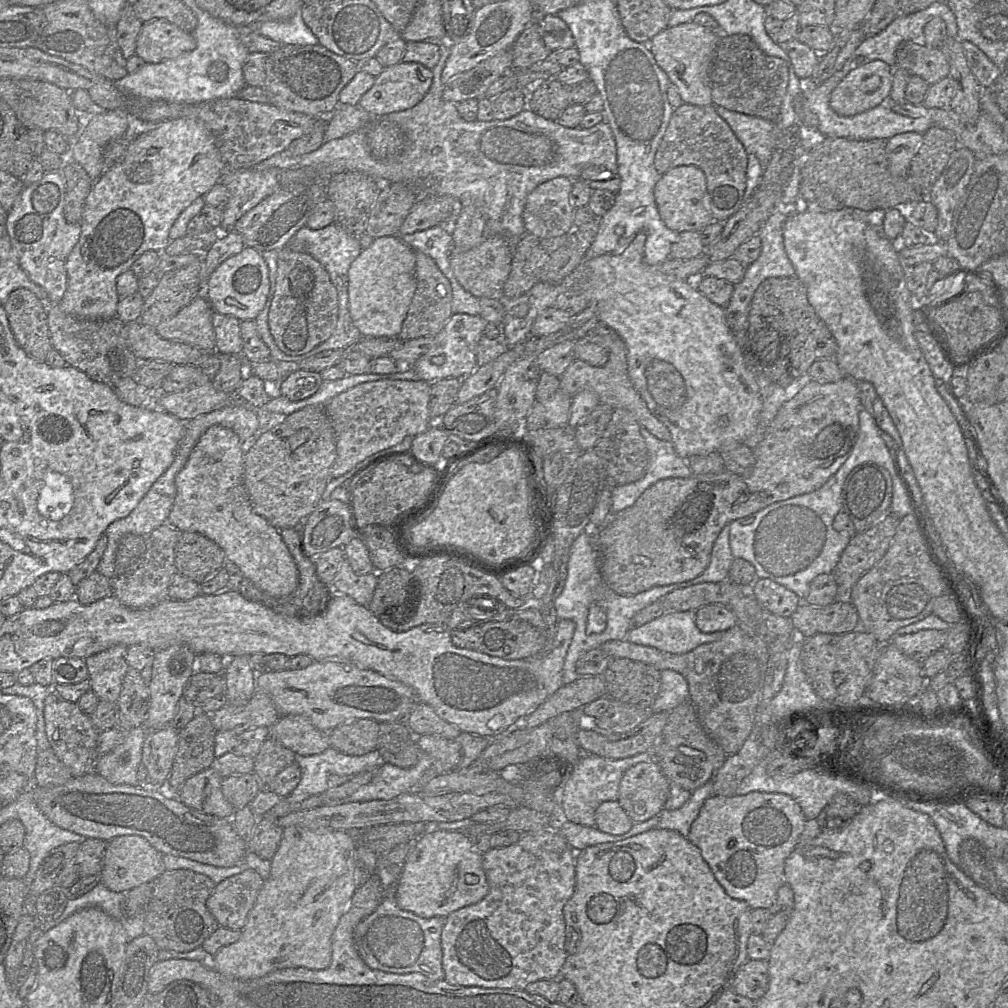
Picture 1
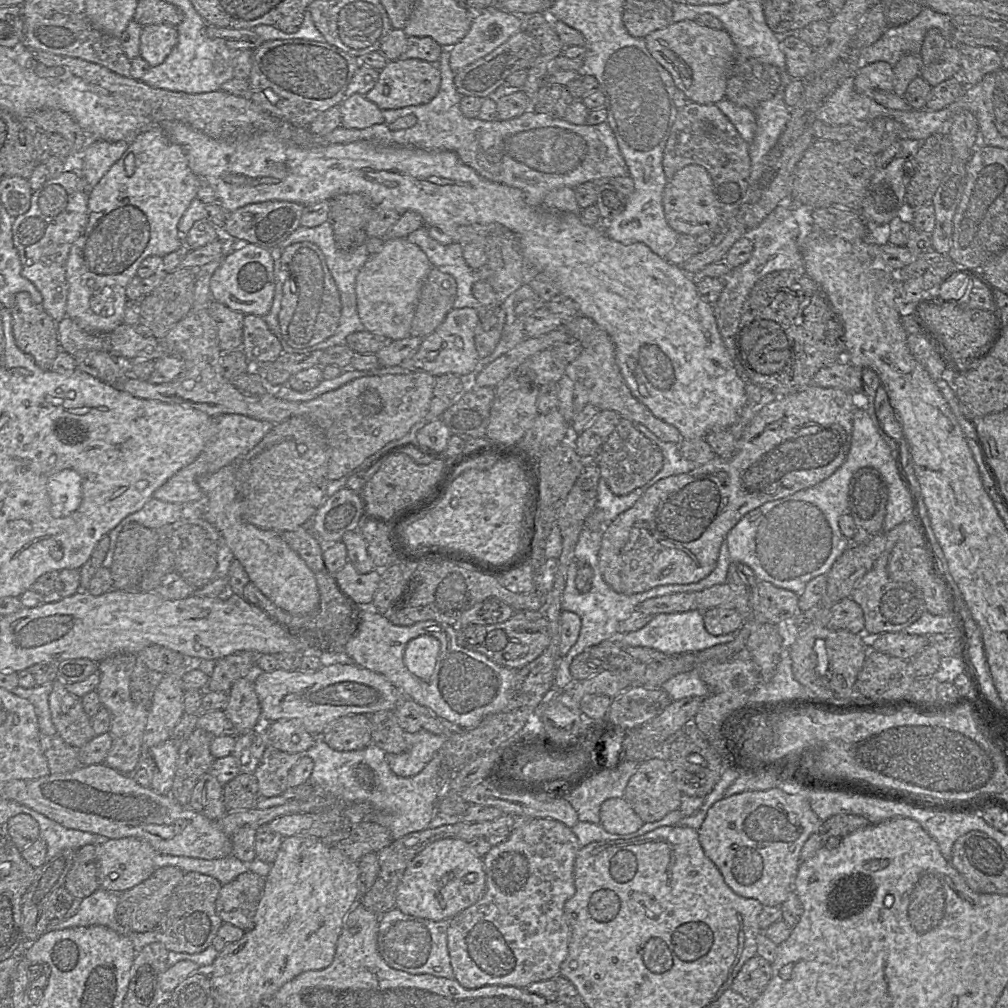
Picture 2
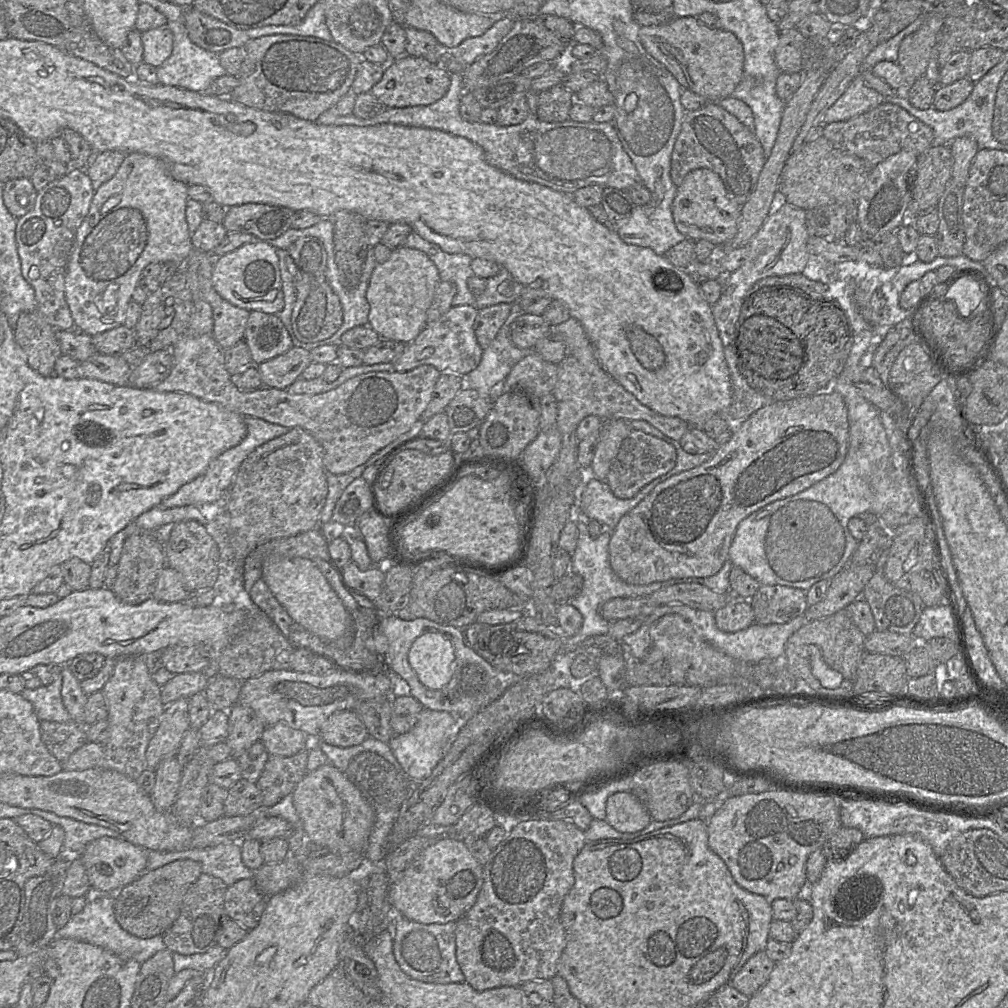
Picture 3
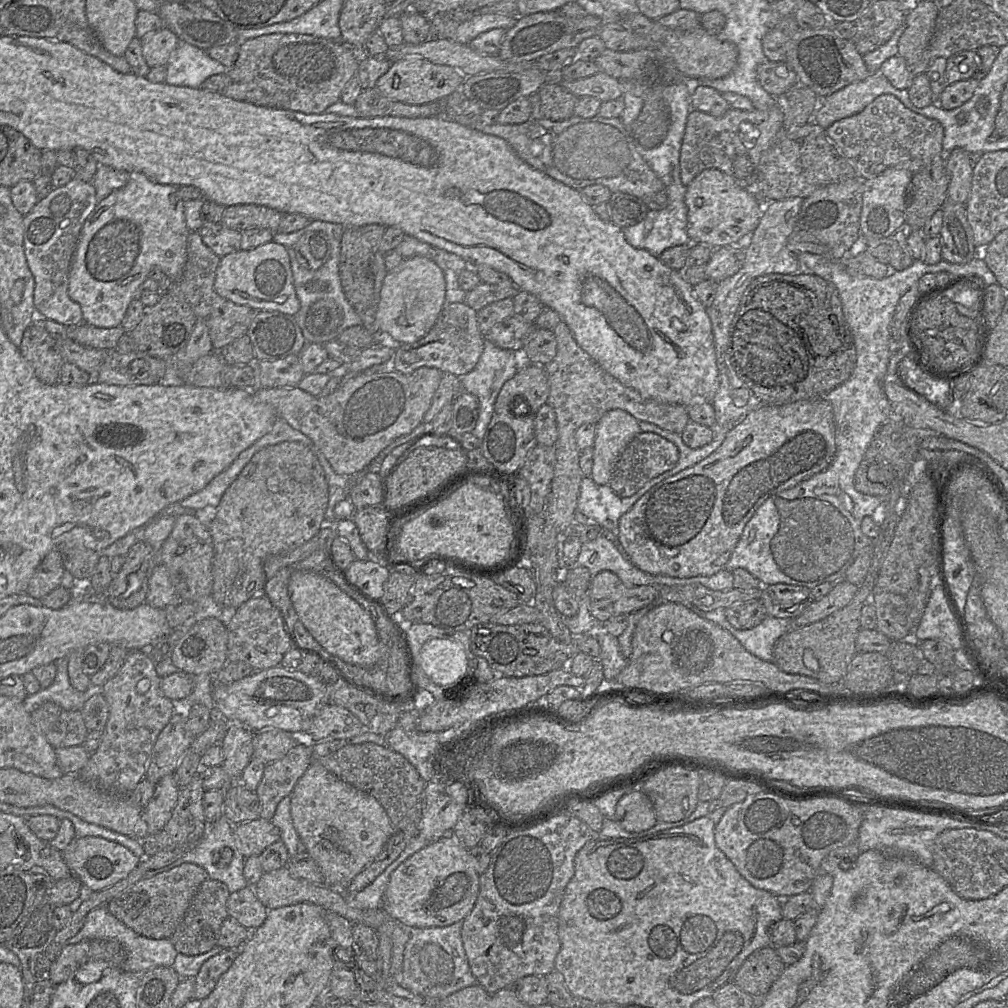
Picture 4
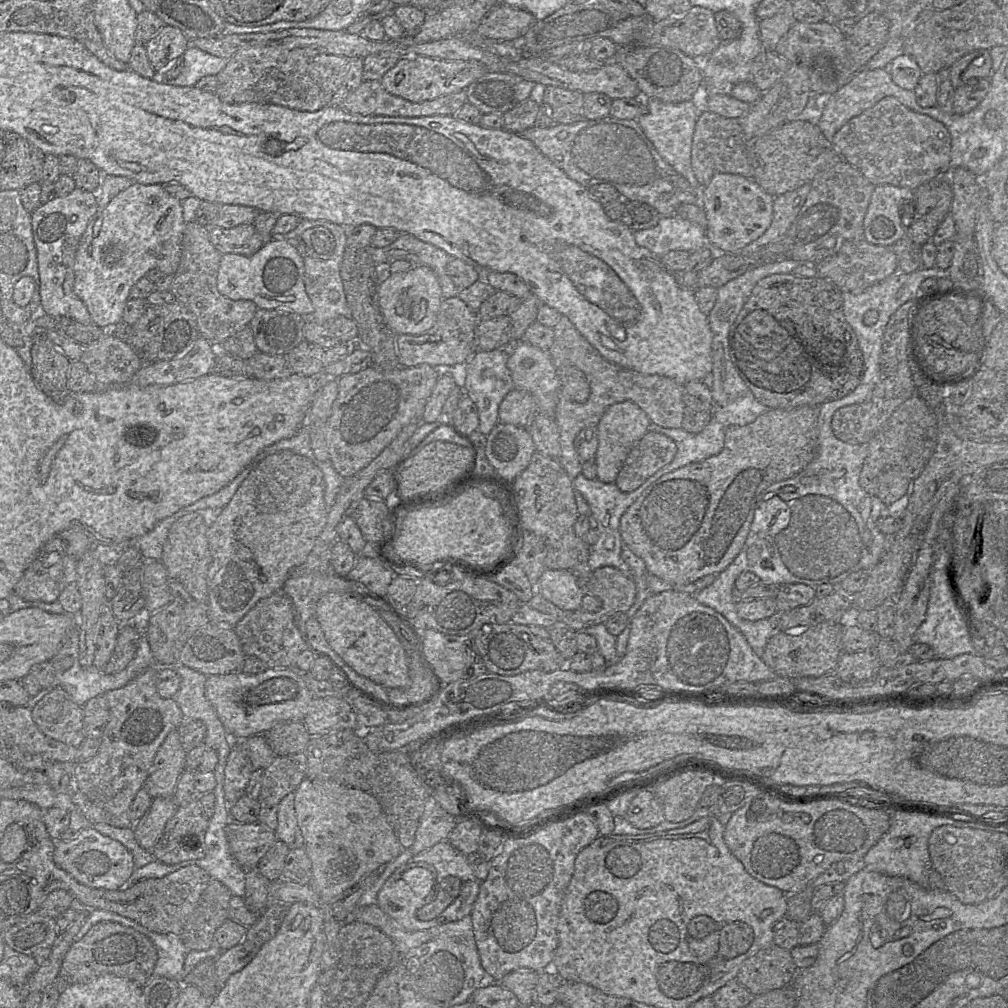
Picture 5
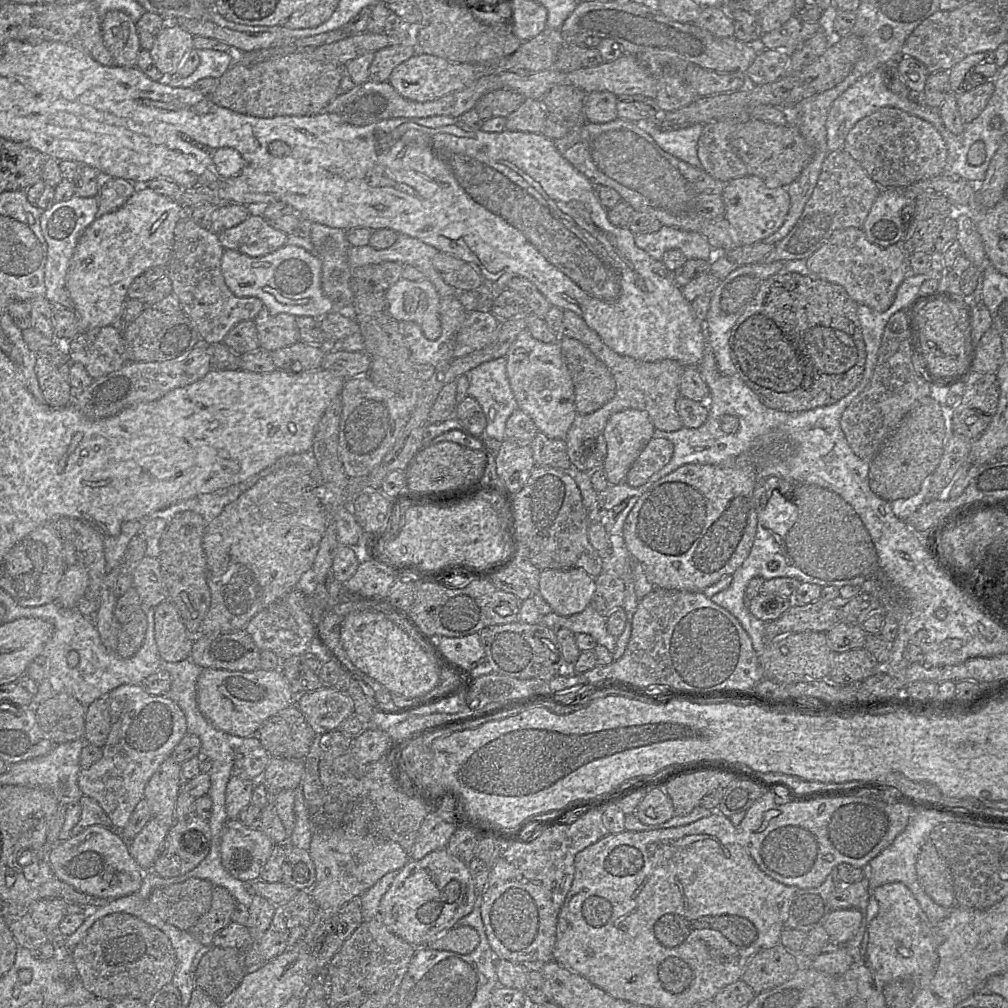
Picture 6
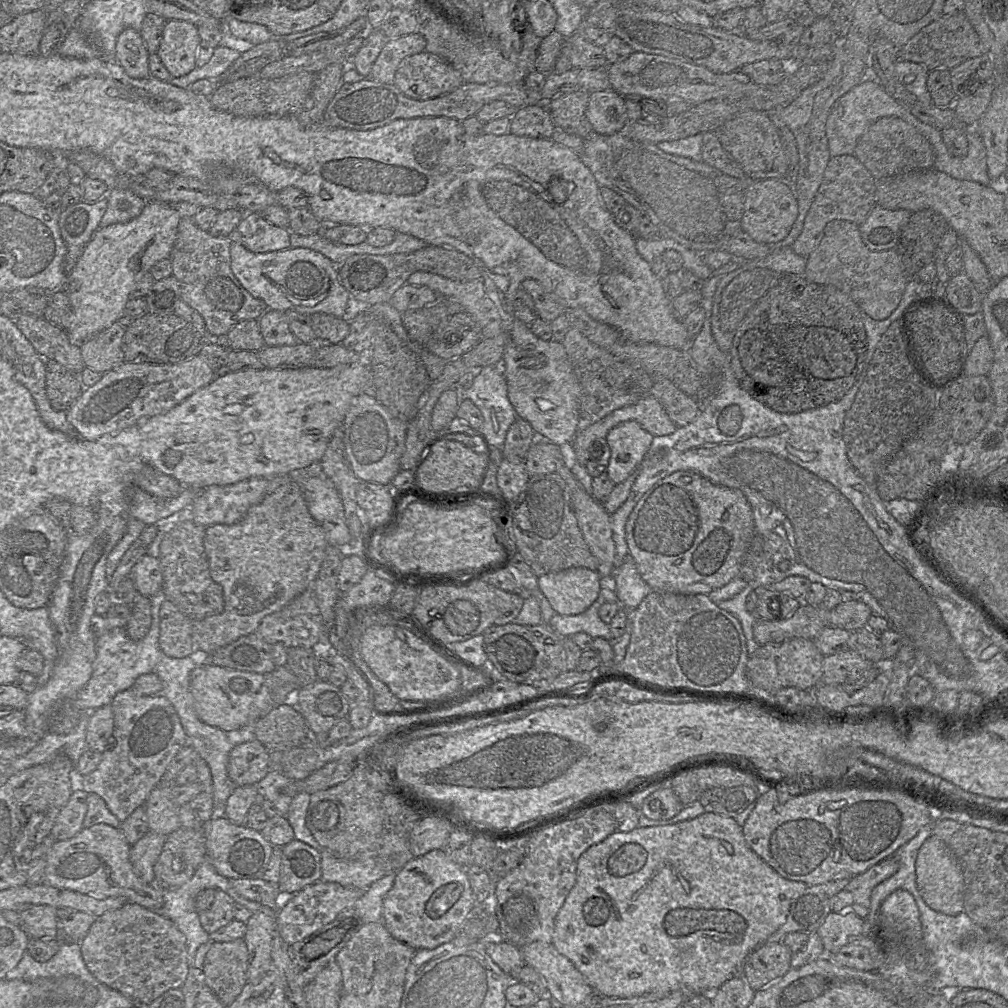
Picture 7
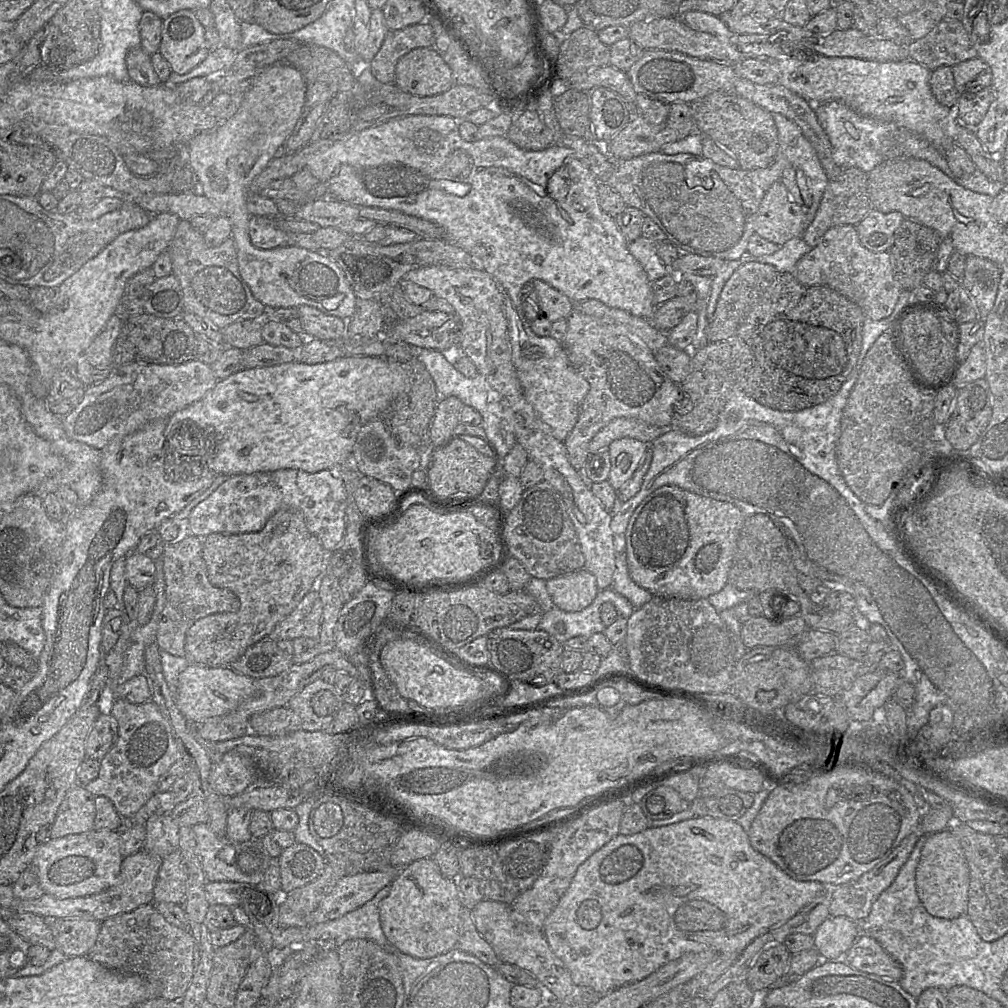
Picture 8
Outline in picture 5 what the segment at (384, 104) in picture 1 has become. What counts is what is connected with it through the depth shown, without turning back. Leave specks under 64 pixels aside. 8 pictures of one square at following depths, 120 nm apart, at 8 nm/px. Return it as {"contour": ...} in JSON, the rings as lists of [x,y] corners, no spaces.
{"contour":[[[427,56],[402,57],[387,71],[380,82],[392,95],[421,103],[441,96],[465,91],[474,81],[488,73],[486,66],[478,61],[450,61]]]}

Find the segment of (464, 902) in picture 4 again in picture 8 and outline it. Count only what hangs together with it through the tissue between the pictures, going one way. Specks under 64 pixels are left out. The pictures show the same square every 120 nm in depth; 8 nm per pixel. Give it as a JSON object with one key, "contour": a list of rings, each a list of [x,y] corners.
{"contour":[[[430,857],[399,870],[390,884],[389,895],[379,904],[379,917],[381,928],[391,945],[401,953],[427,959],[457,947],[462,908],[456,880],[443,876]]]}

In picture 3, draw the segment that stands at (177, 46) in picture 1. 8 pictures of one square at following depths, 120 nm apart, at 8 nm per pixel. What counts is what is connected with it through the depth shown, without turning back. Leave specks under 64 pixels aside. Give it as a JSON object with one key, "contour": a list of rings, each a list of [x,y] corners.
{"contour":[[[166,26],[143,32],[143,62],[160,67],[171,56],[173,43],[173,33]]]}

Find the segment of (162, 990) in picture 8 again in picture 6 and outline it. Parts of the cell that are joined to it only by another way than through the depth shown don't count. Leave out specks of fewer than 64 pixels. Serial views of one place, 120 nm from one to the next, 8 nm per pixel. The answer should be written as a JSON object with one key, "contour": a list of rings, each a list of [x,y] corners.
{"contour":[[[119,912],[93,923],[72,950],[78,978],[98,998],[133,998],[147,1002],[155,992],[171,983],[176,955],[169,938],[134,915]]]}

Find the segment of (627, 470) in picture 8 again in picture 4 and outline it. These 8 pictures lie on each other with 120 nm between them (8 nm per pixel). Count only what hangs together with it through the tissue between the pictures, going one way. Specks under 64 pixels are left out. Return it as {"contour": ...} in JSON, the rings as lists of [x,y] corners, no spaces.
{"contour":[[[621,409],[608,411],[598,421],[594,440],[592,479],[608,485],[628,443],[641,433],[639,421]]]}

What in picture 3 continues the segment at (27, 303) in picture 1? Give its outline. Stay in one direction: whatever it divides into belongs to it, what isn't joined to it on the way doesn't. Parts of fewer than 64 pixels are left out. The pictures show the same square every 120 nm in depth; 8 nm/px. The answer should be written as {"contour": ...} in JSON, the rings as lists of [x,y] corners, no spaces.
{"contour":[[[32,311],[21,313],[13,330],[28,365],[42,376],[53,376],[55,362],[62,355],[56,329]]]}

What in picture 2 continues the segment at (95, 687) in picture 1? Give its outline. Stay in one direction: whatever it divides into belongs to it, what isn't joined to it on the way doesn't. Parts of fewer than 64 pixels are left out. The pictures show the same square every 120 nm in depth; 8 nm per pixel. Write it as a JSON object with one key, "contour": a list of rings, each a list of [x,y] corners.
{"contour":[[[122,653],[110,656],[98,663],[100,681],[95,691],[99,695],[101,705],[111,715],[109,733],[112,738],[112,745],[104,763],[122,773],[131,772],[138,764],[149,711],[149,707],[139,706],[133,702],[130,696],[129,684],[136,661],[137,655]]]}

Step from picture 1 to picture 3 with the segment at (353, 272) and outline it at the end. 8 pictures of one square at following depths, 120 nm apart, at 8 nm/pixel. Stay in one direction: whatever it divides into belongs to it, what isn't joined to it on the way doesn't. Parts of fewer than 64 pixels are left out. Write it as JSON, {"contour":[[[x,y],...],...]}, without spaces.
{"contour":[[[399,246],[392,249],[390,257],[374,268],[366,292],[370,306],[368,326],[382,340],[409,344],[426,326],[426,315],[441,281],[438,269],[421,250]]]}

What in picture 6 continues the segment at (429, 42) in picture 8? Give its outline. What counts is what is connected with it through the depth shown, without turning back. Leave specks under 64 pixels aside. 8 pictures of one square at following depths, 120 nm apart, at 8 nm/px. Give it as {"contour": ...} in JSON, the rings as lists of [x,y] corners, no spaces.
{"contour":[[[398,44],[385,47],[375,52],[374,60],[369,68],[369,80],[386,82],[392,71],[401,63],[418,52],[414,44]]]}

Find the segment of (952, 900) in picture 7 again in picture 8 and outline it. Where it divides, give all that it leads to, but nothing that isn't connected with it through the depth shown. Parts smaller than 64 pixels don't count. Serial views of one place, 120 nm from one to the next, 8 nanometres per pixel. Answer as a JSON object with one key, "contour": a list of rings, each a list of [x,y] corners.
{"contour":[[[948,829],[927,836],[916,869],[916,890],[929,914],[955,919],[967,914],[970,875],[967,860],[958,839]]]}

